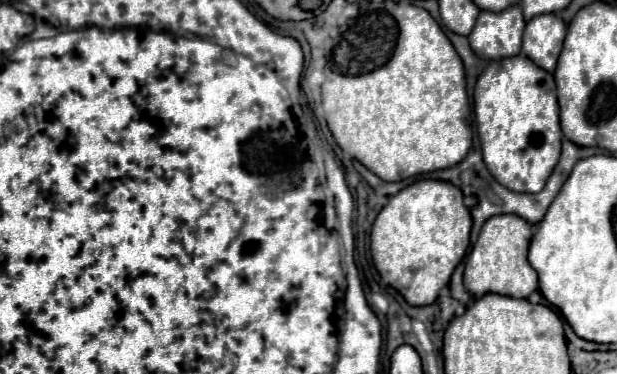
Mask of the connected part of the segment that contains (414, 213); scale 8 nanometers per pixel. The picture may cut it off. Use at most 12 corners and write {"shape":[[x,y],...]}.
{"shape":[[421,179],[381,209],[371,257],[431,305],[469,247],[457,185]]}

